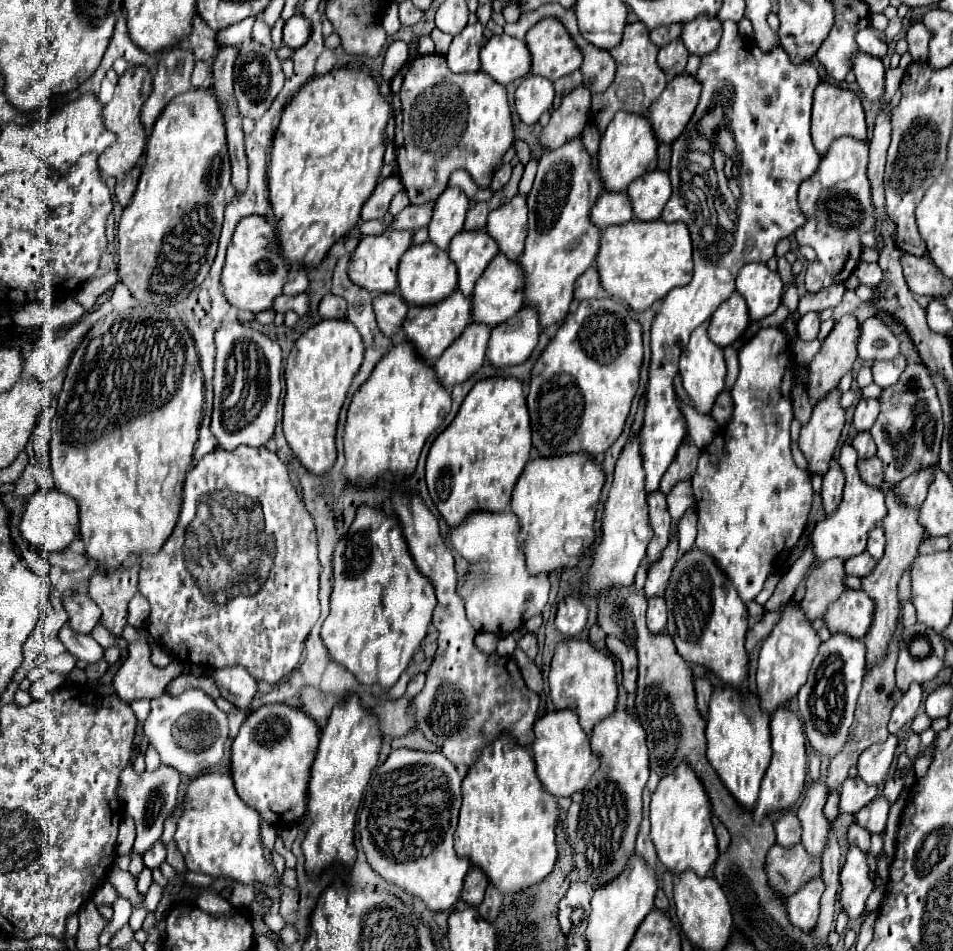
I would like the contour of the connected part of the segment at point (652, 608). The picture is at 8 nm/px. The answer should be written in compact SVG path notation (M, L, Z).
M650 597L646 609L646 623L652 633L660 633L666 625L666 603L662 597Z

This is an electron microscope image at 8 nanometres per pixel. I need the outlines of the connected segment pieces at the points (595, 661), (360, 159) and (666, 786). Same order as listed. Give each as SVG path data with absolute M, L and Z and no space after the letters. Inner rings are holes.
M560 641L556 645L552 665L550 665L550 697L556 709L572 709L580 717L582 729L590 735L594 723L608 717L616 709L616 665L612 657L592 647L590 641Z
M350 67L332 69L324 75L312 77L284 107L272 143L268 187L276 233L280 237L280 253L290 263L298 261L304 267L320 263L328 249L356 227L362 205L378 185L390 115L390 101L380 93L378 81L370 73Z
M680 763L672 773L660 779L650 801L650 825L656 855L672 873L692 869L696 875L704 877L718 859L716 835L712 829L712 805L702 781L690 767L686 767L686 763Z

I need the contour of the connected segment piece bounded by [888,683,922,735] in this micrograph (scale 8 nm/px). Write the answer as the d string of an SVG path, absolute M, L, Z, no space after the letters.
M912 683L910 689L904 693L904 697L896 703L888 723L888 731L896 735L906 723L910 723L918 715L920 703L922 703L922 687L920 683Z

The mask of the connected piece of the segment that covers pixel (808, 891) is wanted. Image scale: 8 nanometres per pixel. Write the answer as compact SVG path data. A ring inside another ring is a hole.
M814 877L810 879L810 883L802 885L794 895L790 895L786 899L786 907L790 913L790 921L808 931L810 927L816 925L818 915L820 915L820 897L824 893L826 885L822 881L822 877Z

